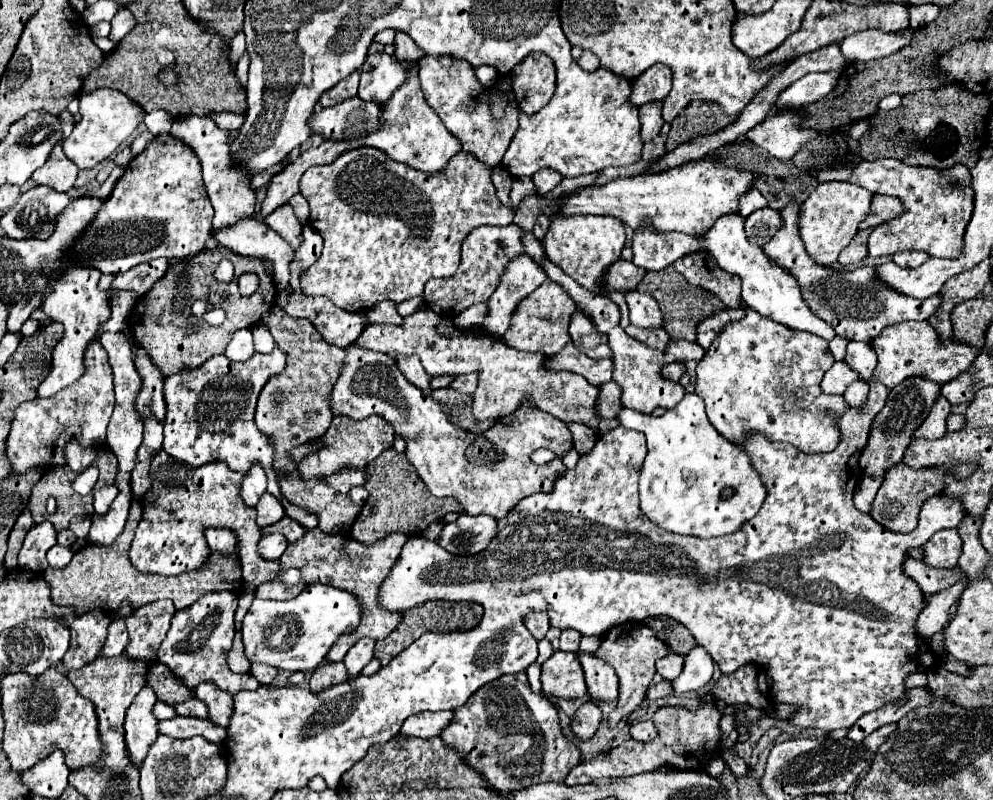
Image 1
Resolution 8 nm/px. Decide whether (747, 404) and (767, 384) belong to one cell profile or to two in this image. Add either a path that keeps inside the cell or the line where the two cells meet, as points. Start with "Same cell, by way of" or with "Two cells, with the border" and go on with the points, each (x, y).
Same cell, by way of (757, 400)

